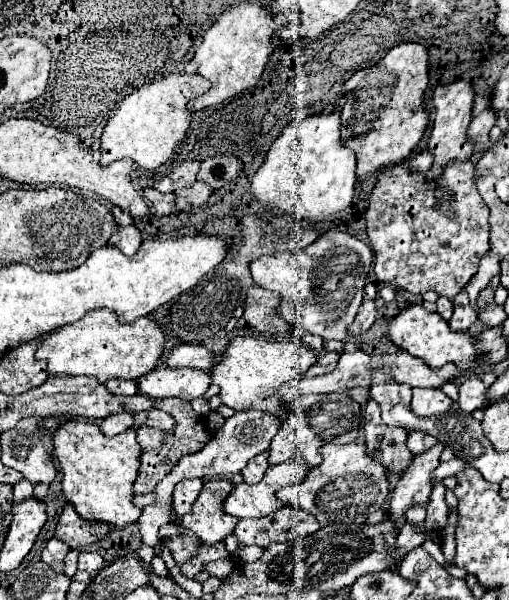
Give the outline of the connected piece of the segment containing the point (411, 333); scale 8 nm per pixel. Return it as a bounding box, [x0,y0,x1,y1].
[390,304,484,370]

